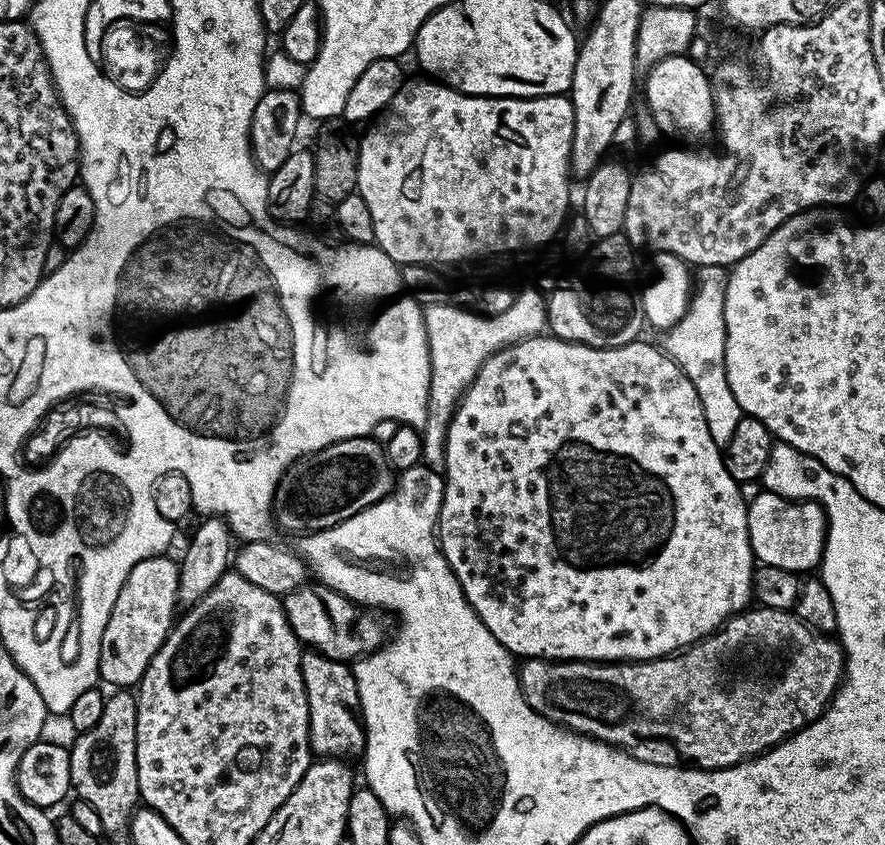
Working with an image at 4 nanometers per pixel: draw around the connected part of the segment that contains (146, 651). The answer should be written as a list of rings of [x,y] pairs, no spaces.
[[[161,554],[138,562],[138,566],[130,570],[130,578],[122,582],[122,590],[118,590],[118,602],[114,602],[114,610],[110,610],[110,622],[106,622],[106,630],[102,630],[102,650],[100,651],[99,679],[113,684],[111,686],[113,689],[128,690],[139,685],[144,671],[150,666],[154,654],[164,645],[164,640],[177,619],[180,566],[175,559],[171,560],[170,557],[171,555]]]

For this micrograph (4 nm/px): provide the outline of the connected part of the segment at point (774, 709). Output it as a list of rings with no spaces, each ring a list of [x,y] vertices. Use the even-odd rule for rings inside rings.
[[[752,606],[742,612],[737,612],[735,616],[732,616],[726,621],[722,627],[716,629],[715,632],[710,633],[709,636],[704,636],[697,642],[697,644],[691,644],[689,648],[685,648],[673,655],[663,656],[661,660],[637,660],[635,662],[589,662],[587,660],[529,660],[525,659],[523,663],[519,665],[518,675],[520,677],[520,692],[524,696],[525,702],[529,704],[533,710],[537,712],[539,716],[544,716],[548,720],[551,720],[554,724],[559,724],[573,732],[579,732],[582,736],[589,736],[591,740],[601,740],[603,744],[610,744],[613,746],[619,746],[625,750],[631,749],[633,746],[632,740],[669,740],[670,743],[676,747],[676,752],[680,756],[685,756],[685,761],[691,762],[697,768],[729,768],[735,764],[740,764],[744,760],[751,760],[754,756],[759,756],[761,752],[767,752],[768,749],[780,744],[782,741],[788,739],[789,736],[793,736],[799,728],[804,728],[806,725],[812,723],[813,720],[817,720],[825,708],[832,700],[832,695],[836,693],[837,688],[840,686],[841,680],[844,678],[844,649],[840,647],[839,639],[833,638],[831,635],[815,632],[812,628],[807,628],[798,617],[791,611],[782,608],[766,608],[763,606]]]

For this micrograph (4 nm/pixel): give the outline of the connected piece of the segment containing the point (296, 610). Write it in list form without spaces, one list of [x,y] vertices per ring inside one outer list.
[[[305,582],[293,592],[287,592],[282,603],[301,645],[313,652],[321,652],[331,660],[355,662],[362,656],[369,656],[385,643],[383,615],[347,600],[325,584]]]

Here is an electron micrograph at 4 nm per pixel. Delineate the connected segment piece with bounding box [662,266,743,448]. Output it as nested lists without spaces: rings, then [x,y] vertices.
[[[706,266],[700,268],[694,276],[694,287],[688,302],[686,314],[675,326],[663,333],[662,347],[669,358],[683,370],[686,378],[694,382],[694,390],[698,390],[698,398],[702,402],[702,414],[706,418],[706,426],[710,438],[721,448],[730,440],[734,429],[743,416],[730,382],[726,382],[726,318],[724,317],[724,299],[728,285],[728,268]]]

